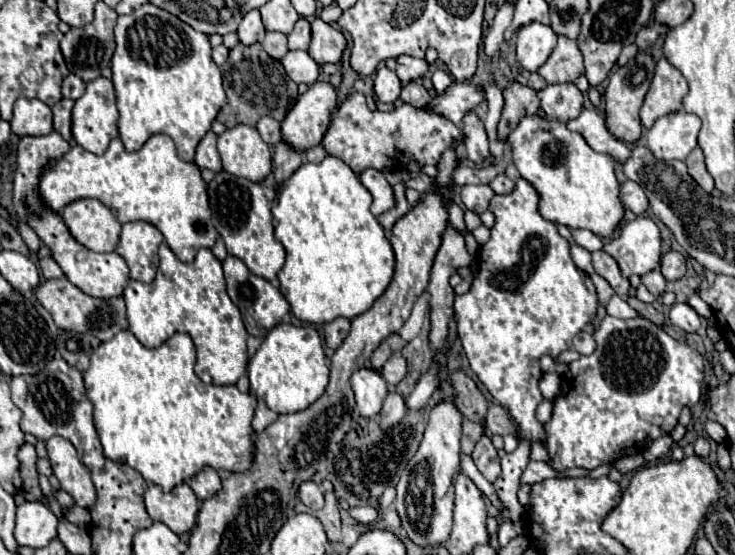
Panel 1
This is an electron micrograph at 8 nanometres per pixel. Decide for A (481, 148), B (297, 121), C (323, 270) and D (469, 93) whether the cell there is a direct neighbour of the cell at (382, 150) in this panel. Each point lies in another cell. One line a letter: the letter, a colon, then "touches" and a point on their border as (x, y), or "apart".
A: touches (461, 138)
B: touches (329, 123)
C: touches (344, 162)
D: touches (443, 116)

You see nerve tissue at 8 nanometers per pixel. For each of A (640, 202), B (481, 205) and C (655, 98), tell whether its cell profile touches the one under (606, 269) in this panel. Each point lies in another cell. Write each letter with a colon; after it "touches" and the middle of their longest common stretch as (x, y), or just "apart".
A: apart
B: apart
C: apart

